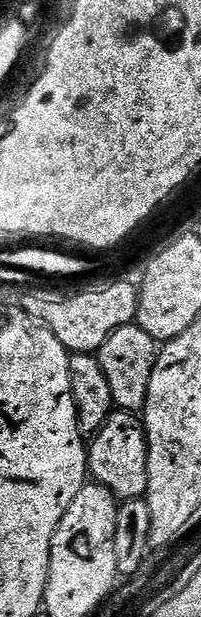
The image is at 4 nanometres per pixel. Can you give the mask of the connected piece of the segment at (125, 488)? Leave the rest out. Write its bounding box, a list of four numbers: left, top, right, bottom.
[86,411,147,502]

